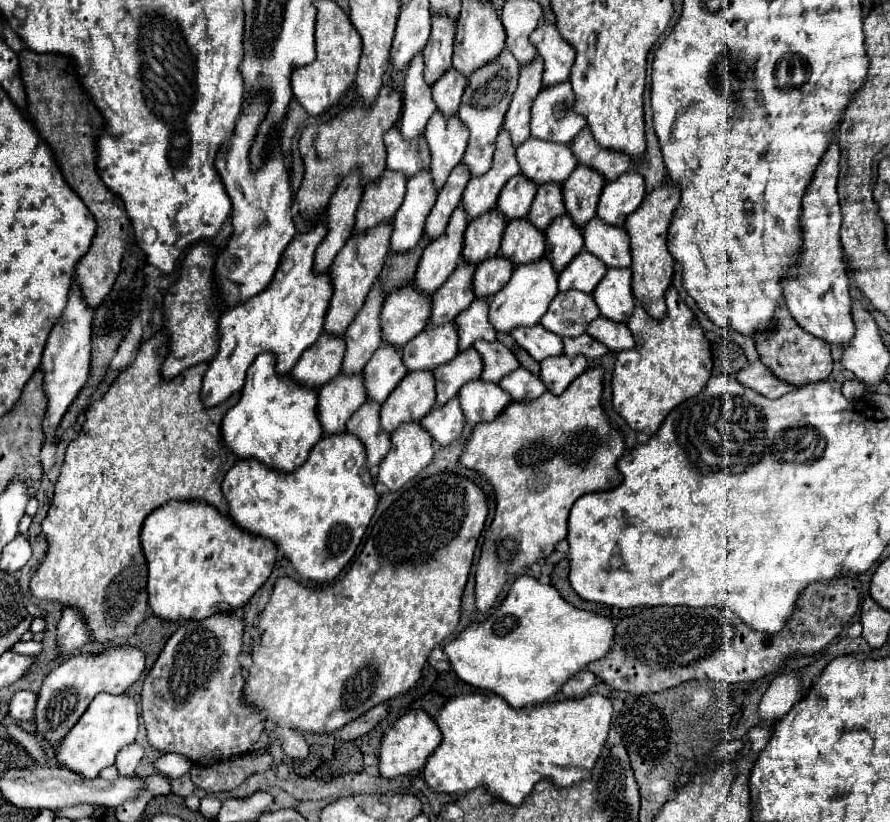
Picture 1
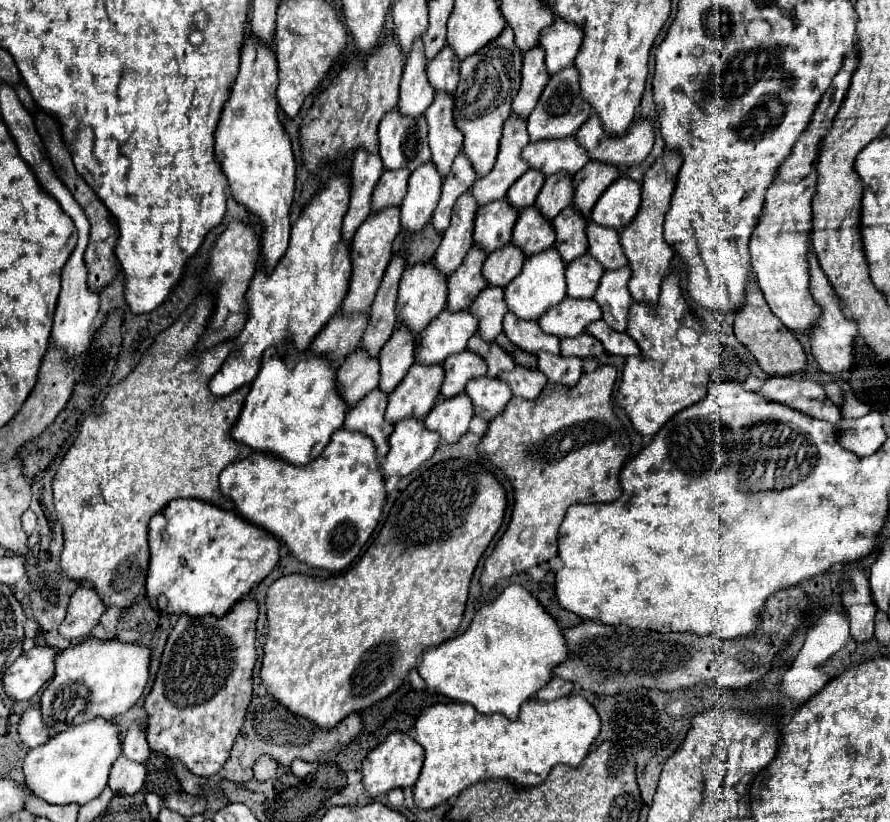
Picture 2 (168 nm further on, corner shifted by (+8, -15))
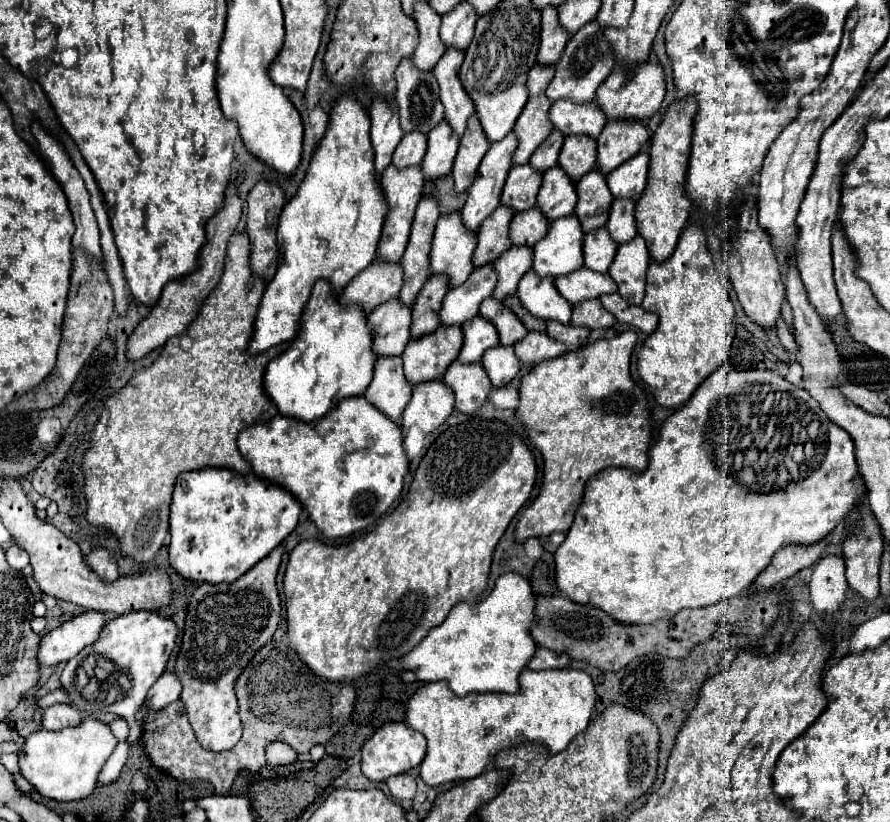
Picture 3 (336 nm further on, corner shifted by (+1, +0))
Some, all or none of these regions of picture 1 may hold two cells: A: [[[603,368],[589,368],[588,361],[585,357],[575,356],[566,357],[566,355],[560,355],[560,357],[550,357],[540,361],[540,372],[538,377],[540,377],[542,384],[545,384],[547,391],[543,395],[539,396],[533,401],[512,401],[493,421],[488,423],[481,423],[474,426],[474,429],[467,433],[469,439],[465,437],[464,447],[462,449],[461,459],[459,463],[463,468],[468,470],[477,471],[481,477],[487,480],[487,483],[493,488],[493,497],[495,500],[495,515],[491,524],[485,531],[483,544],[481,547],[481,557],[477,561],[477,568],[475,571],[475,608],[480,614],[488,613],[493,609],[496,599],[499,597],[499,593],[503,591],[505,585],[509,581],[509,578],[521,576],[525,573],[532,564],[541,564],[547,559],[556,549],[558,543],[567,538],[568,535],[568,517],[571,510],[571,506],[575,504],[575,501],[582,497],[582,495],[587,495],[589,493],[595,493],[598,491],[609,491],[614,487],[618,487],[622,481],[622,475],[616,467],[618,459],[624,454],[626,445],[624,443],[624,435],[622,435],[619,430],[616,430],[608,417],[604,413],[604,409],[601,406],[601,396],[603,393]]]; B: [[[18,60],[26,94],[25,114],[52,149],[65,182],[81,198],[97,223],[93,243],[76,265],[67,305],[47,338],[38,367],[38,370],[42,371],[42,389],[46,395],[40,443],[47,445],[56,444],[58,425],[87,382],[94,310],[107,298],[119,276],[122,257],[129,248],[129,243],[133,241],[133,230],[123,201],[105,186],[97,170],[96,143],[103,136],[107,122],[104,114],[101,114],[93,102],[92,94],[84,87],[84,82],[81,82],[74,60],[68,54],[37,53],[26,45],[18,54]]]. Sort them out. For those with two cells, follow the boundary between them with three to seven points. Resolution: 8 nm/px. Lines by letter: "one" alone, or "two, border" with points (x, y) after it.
A: two, border (588, 369), (585, 369), (559, 394), (547, 391)
B: two, border (74, 282), (82, 300), (93, 310)

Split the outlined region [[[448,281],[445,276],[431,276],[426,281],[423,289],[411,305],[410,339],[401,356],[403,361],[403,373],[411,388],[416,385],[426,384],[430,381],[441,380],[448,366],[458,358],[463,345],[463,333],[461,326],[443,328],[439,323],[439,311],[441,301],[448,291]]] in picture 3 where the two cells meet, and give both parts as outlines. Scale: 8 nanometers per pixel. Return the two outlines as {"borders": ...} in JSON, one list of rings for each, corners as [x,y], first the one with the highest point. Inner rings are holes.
{"borders":[[[[431,276],[411,305],[410,339],[416,340],[434,333],[440,326],[439,311],[441,301],[448,291],[445,276]]],[[[441,326],[429,335],[411,340],[401,356],[403,373],[411,388],[441,380],[448,366],[458,358],[463,345],[461,326]]]]}

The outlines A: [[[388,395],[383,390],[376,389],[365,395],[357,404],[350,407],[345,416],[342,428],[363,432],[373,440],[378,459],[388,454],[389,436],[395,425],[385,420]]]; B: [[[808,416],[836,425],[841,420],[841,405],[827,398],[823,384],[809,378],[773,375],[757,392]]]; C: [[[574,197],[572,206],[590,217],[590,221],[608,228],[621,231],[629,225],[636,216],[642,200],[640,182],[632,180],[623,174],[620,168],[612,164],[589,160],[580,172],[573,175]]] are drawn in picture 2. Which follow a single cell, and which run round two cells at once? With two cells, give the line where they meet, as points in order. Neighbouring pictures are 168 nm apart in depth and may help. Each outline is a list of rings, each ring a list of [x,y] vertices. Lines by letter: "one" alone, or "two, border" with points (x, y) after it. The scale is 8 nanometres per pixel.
A: one
B: one
C: two, border (622, 174), (596, 200), (590, 209), (590, 216)

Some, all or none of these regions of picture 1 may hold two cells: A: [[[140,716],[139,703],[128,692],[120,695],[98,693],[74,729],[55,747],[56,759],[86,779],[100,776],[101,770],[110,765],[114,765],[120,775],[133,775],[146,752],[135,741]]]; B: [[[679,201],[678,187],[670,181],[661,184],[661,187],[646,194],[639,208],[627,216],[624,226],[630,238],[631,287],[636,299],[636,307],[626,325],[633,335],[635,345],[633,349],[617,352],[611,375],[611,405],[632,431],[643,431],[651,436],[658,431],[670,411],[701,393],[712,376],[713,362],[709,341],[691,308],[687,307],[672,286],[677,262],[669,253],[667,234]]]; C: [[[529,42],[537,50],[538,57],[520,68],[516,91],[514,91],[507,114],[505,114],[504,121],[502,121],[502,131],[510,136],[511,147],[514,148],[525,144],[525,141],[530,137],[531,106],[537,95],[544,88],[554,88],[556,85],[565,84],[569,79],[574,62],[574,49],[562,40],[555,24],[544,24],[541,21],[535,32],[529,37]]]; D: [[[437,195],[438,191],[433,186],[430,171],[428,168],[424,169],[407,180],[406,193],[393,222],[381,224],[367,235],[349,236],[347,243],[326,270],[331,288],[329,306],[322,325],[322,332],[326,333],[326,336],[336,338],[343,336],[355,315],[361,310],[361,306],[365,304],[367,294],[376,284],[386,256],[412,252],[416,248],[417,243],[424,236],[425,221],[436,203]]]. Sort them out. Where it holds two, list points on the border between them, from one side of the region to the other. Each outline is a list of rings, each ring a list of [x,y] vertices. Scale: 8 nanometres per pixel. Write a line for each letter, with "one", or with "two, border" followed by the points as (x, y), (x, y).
A: two, border (135, 742), (124, 747), (115, 756), (114, 764)
B: two, border (671, 285), (664, 293), (666, 312), (660, 320), (654, 320), (636, 304)
C: two, border (538, 55), (543, 68), (541, 73), (541, 86), (543, 88)
D: two, border (392, 222), (389, 226), (390, 231), (386, 247), (389, 254)

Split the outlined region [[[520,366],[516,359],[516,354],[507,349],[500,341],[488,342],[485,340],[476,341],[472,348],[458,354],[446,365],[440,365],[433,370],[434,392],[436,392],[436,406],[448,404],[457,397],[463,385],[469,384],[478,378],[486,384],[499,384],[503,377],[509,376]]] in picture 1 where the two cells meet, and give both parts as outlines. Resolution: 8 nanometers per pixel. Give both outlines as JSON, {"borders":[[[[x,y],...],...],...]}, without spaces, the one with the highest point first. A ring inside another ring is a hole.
{"borders":[[[[476,341],[472,345],[482,360],[482,372],[480,379],[486,384],[499,384],[503,377],[509,376],[519,366],[516,354],[507,349],[500,341],[488,342]]],[[[475,348],[458,352],[449,363],[433,370],[436,406],[446,405],[456,398],[461,387],[480,378],[481,372],[482,360]]]]}

